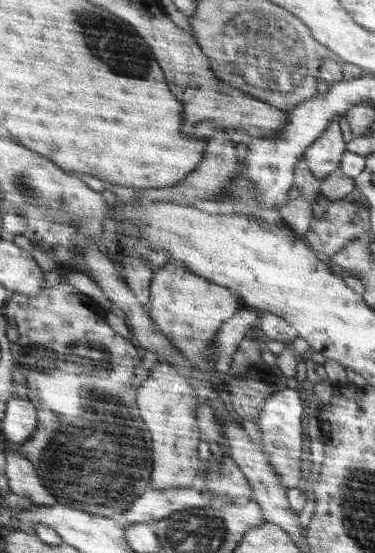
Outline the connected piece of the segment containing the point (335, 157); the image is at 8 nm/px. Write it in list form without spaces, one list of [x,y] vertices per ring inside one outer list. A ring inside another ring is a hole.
[[[335,118],[329,121],[329,127],[321,137],[305,150],[303,160],[307,162],[313,176],[321,181],[338,169],[345,151],[347,151],[347,143],[343,138],[338,119]]]

